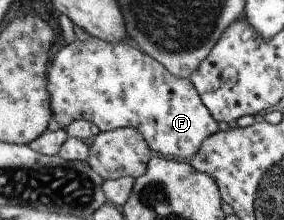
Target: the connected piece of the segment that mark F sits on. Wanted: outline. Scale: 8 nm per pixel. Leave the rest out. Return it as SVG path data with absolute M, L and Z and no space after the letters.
M89 36L87 41L77 40L71 45L65 45L48 64L47 91L51 99L53 119L61 128L66 128L73 121L79 120L94 123L101 132L131 127L145 137L151 151L169 157L179 157L179 159L193 157L201 149L203 141L219 131L218 121L213 119L188 77L175 77L162 66L162 63L130 46L126 41L107 43Z

